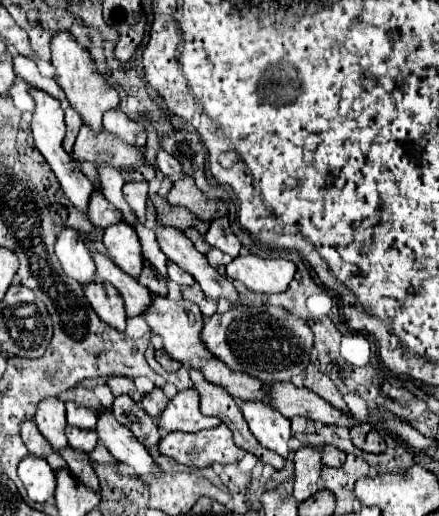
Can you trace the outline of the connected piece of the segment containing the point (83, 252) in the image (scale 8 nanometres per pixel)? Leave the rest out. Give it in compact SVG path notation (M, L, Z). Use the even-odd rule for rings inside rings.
M63 228L55 242L55 254L63 266L63 272L79 284L95 282L95 264L91 252L77 238L77 232Z

